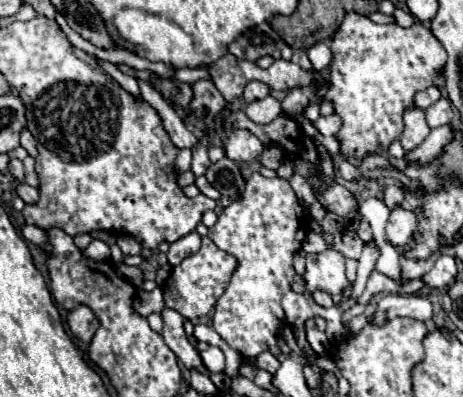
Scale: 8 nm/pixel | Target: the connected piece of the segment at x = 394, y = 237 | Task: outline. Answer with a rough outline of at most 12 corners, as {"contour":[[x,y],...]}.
{"contour":[[396,208],[386,224],[386,240],[400,248],[416,230],[416,216]]}

